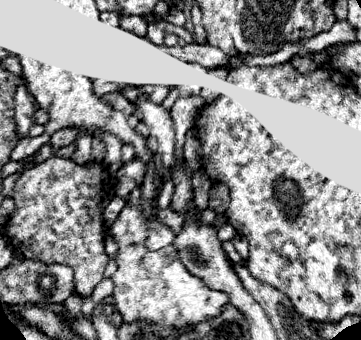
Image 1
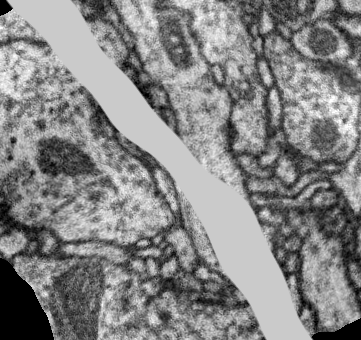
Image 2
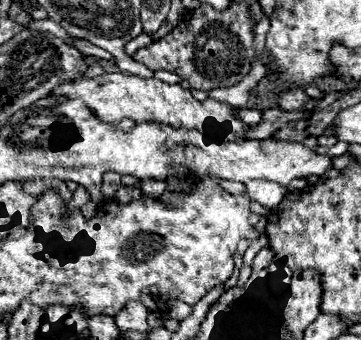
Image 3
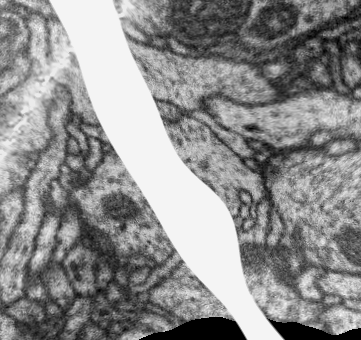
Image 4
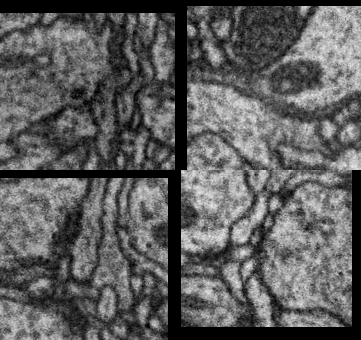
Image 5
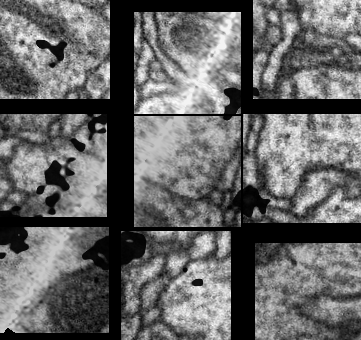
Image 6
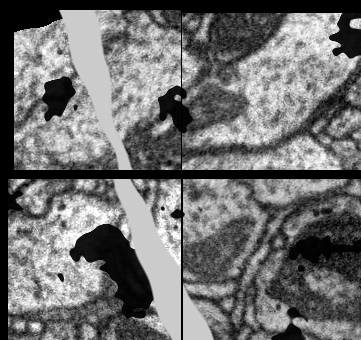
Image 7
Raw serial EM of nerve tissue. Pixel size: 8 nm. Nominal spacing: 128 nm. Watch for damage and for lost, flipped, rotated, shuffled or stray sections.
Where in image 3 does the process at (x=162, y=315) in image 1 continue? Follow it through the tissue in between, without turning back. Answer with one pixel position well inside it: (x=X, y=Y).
(x=117, y=95)

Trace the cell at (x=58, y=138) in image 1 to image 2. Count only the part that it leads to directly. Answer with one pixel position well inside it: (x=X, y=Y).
(x=325, y=200)

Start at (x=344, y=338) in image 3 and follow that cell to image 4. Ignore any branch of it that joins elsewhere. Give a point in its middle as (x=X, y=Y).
(x=345, y=285)

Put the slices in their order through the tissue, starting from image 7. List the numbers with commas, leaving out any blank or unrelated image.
7, 6, 5, 4, 3, 2, 1

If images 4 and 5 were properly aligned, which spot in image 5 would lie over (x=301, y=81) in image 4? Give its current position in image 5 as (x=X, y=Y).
(x=322, y=135)

